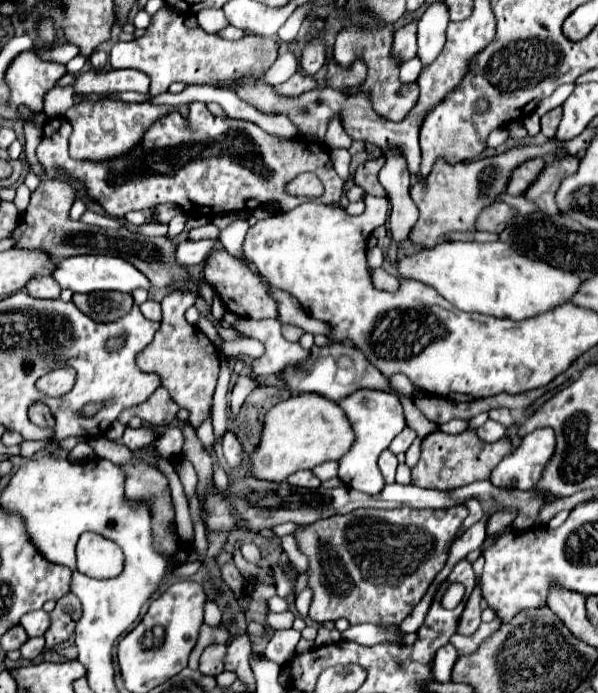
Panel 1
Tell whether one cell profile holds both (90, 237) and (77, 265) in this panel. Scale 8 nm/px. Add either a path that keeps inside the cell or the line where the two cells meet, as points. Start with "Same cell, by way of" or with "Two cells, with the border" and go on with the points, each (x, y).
Two cells, with the border (57, 260), (80, 255), (118, 256), (123, 258), (123, 260), (128, 260), (131, 264), (135, 265), (135, 268), (143, 272), (151, 281), (153, 290)

